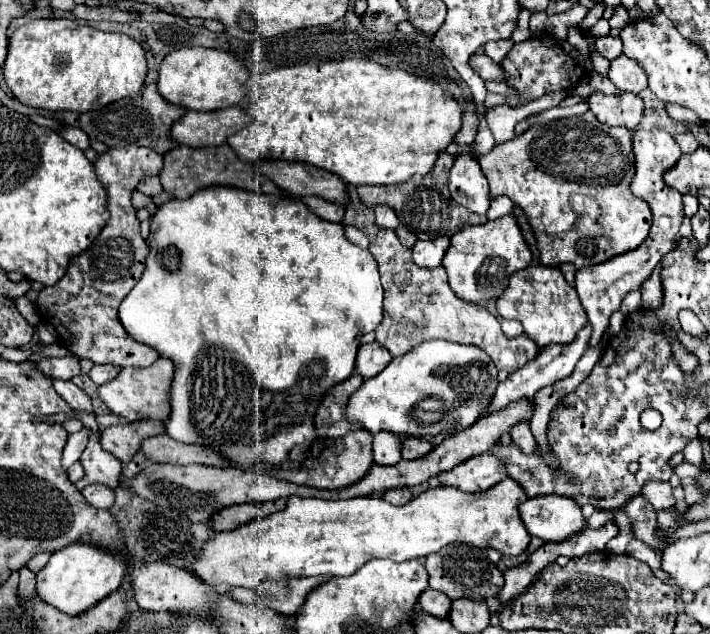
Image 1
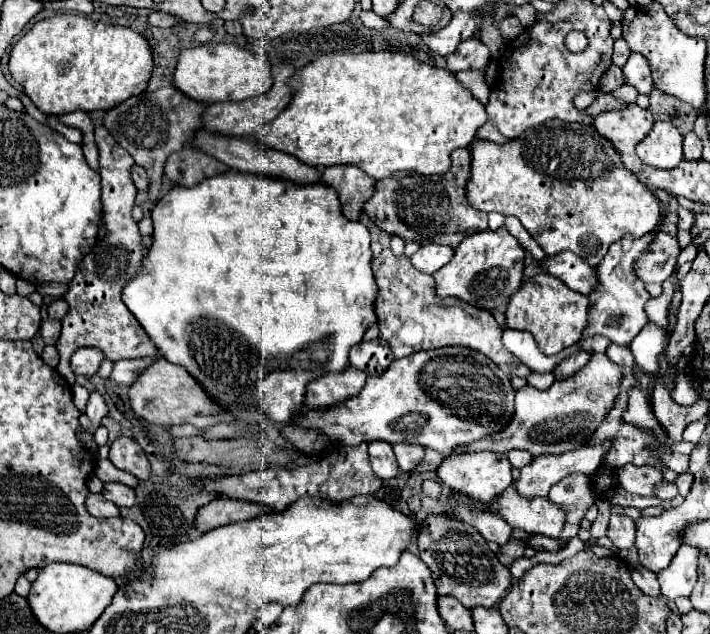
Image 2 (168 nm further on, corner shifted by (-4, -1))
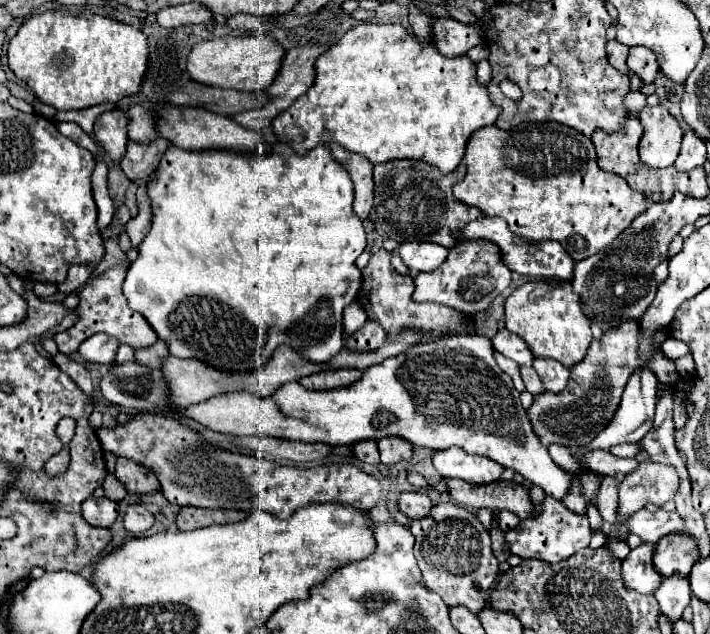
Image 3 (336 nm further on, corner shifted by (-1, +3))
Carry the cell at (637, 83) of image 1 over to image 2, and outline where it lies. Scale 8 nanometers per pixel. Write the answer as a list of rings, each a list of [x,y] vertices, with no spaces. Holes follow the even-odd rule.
[[[631,53],[629,61],[623,67],[623,73],[625,73],[627,85],[633,85],[643,95],[651,93],[651,89],[653,89],[651,69],[649,69],[649,63],[647,63],[647,59],[643,55]]]

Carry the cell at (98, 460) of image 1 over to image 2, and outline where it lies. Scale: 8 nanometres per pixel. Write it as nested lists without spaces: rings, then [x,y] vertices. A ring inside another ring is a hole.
[[[105,483],[103,495],[105,495],[105,499],[113,501],[117,507],[133,507],[135,505],[135,491],[121,483]]]

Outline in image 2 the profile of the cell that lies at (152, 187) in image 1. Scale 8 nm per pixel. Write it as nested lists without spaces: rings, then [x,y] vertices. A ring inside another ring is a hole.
[[[135,165],[135,167],[133,167],[133,171],[131,171],[131,179],[133,179],[135,187],[137,187],[137,189],[141,189],[141,191],[145,191],[145,189],[149,187],[149,177],[147,177],[145,169],[143,169],[143,167],[139,167],[139,165]]]

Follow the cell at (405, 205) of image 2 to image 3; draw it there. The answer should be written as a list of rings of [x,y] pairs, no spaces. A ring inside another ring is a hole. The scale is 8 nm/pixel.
[[[390,161],[374,167],[374,207],[370,211],[370,221],[384,239],[394,239],[398,243],[406,241],[430,241],[452,249],[458,239],[458,231],[470,221],[480,219],[484,213],[478,207],[464,205],[452,193],[458,179],[454,173],[444,175],[436,167],[424,161]]]

